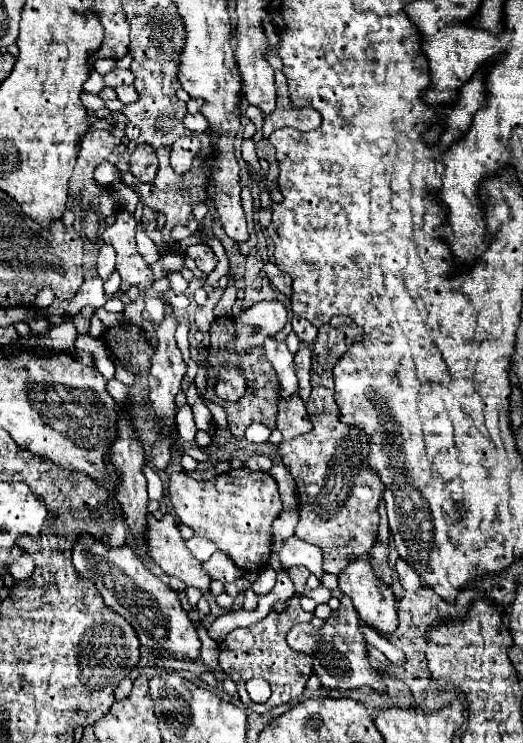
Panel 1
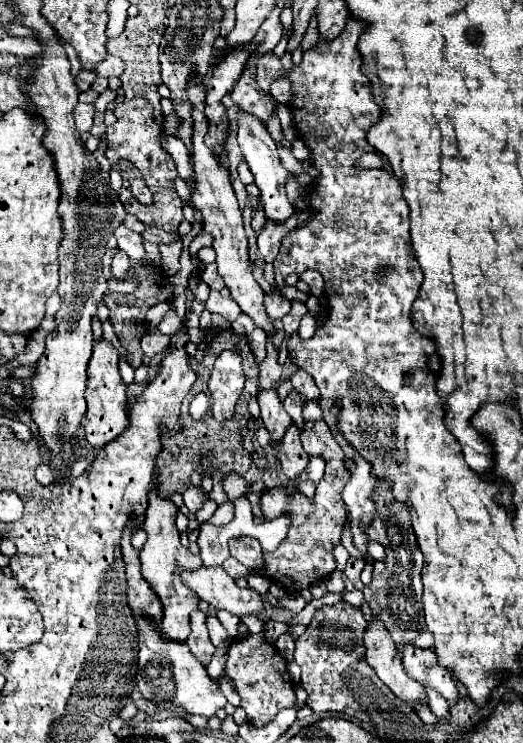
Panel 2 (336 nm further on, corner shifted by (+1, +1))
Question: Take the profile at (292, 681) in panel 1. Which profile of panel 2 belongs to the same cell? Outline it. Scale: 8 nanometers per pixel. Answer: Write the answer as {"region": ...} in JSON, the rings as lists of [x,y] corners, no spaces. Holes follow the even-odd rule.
{"region":[[[264,632],[260,634],[248,634],[246,638],[236,638],[228,648],[228,660],[224,666],[222,676],[226,676],[236,692],[242,698],[242,708],[246,712],[246,718],[252,726],[266,726],[274,720],[274,716],[282,708],[292,708],[296,704],[294,686],[290,682],[286,660],[278,650],[264,638]]]}

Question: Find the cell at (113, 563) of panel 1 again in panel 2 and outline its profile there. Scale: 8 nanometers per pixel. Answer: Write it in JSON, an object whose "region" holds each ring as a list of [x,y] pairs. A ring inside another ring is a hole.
{"region":[[[136,618],[138,624],[138,672],[136,684],[140,694],[160,706],[162,710],[182,708],[188,716],[212,718],[220,708],[226,706],[226,696],[220,690],[220,684],[214,682],[206,668],[190,654],[186,642],[170,642],[160,636],[158,628],[152,626],[148,618]]]}

